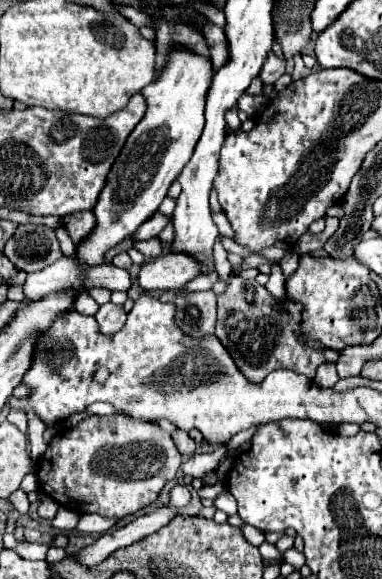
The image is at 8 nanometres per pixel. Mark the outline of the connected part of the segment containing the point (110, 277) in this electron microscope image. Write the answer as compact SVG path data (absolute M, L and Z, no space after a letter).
M61 256L57 262L47 266L45 270L33 272L27 276L25 282L25 298L27 300L37 300L43 298L45 294L61 292L61 290L91 290L91 288L107 288L107 290L129 290L133 286L133 278L129 270L121 270L113 264L97 264L97 266L87 266L81 262L77 256Z

